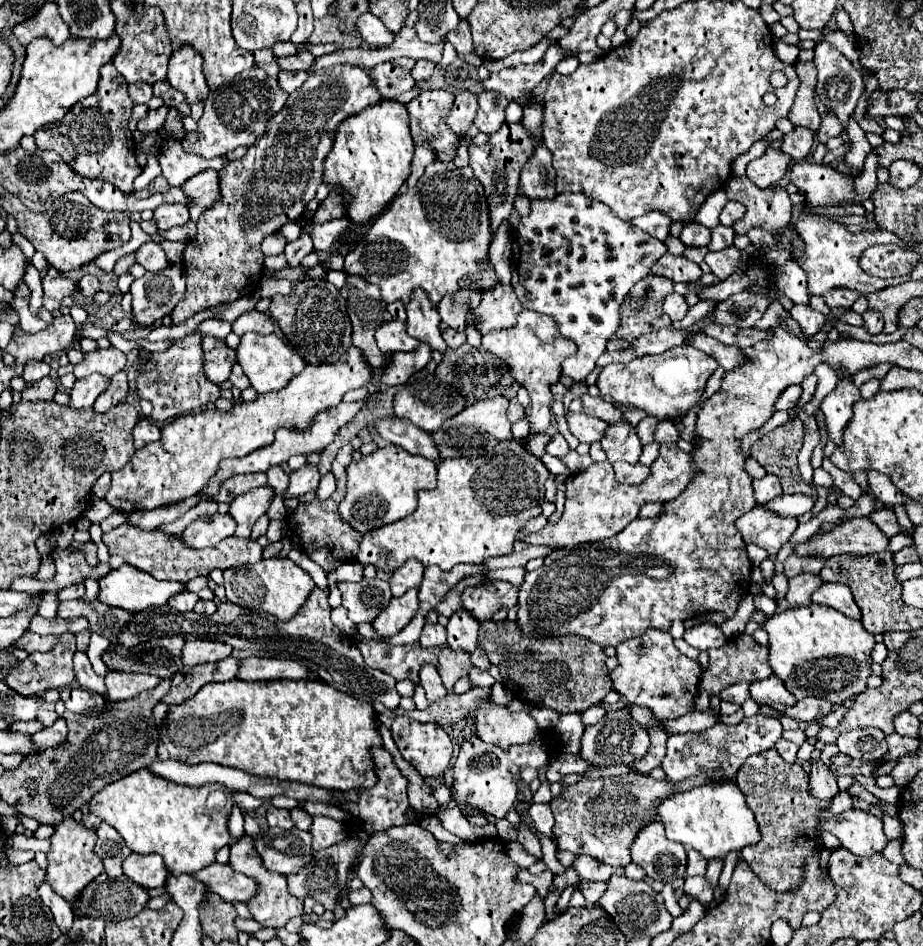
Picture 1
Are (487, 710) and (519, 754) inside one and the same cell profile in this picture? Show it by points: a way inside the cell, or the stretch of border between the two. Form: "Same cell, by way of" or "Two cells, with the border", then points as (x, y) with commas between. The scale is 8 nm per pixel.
Two cells, with the border (486, 742), (497, 745), (503, 750), (510, 750), (510, 747), (514, 745), (525, 745), (533, 740)

